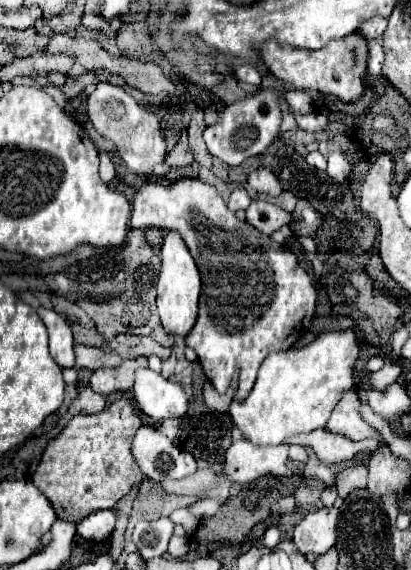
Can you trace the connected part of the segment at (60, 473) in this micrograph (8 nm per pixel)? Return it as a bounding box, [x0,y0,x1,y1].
[34,398,146,524]

